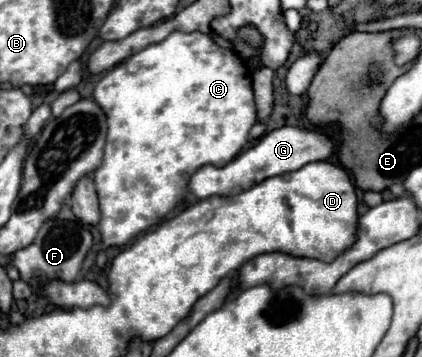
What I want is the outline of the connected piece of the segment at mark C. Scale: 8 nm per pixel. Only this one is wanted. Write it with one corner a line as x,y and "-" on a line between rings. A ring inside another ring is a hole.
172,32
164,42
152,44
118,66
94,88
94,100
104,108
108,136
100,168
94,172
96,192
100,200
100,234
102,240
92,248
82,264
82,276
96,262
96,254
108,246
124,246
150,226
158,224
168,212
180,206
188,196
188,180
200,166
224,166
240,154
248,142
248,132
256,124
256,106
252,92
252,76
242,58
234,50
224,50
202,32

